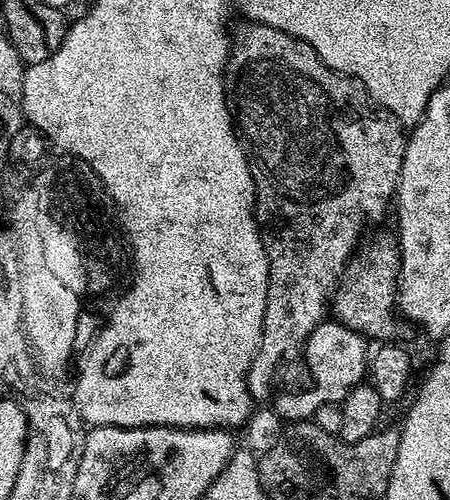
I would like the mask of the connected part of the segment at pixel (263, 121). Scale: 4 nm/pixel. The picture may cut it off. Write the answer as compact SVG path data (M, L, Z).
M243 22L239 33L234 33L231 51L227 57L227 67L223 74L223 82L227 94L227 107L230 108L235 121L236 129L241 133L241 139L245 145L247 159L251 166L251 173L255 179L255 219L259 222L263 246L267 249L267 261L269 262L269 278L267 279L267 309L263 319L263 341L259 343L259 349L255 355L255 361L247 375L247 385L251 391L252 401L270 401L273 396L271 383L279 372L279 367L286 360L299 360L307 336L318 324L323 323L329 312L329 301L335 291L335 285L339 277L343 275L343 269L347 267L352 256L360 247L359 235L367 224L367 216L375 220L387 208L387 203L392 203L399 186L399 171L403 169L403 149L405 147L405 128L399 119L389 110L385 110L365 90L365 86L357 78L342 76L337 70L333 70L301 38L293 34L285 34L285 30L277 30L273 26Z

